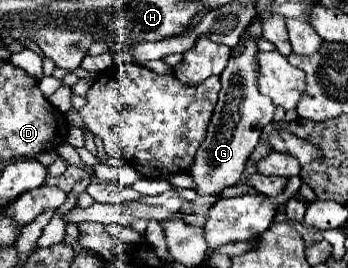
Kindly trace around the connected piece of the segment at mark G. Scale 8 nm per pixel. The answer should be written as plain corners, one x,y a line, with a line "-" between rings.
243,39
243,53
239,57
231,57
223,75
221,75
221,91
219,91
219,101
215,105
213,117
207,127
207,137
201,143
199,151
195,153
195,161
189,169
189,175
195,183
197,199
191,201
191,207
183,213
183,221
193,227
203,227
207,221
207,211
213,207
213,203
221,197
223,189
235,187
241,181
243,169
251,153
255,151
261,131
265,125
273,121
273,111
275,105
271,99
259,93
255,75
255,55
257,51
257,41
255,39

